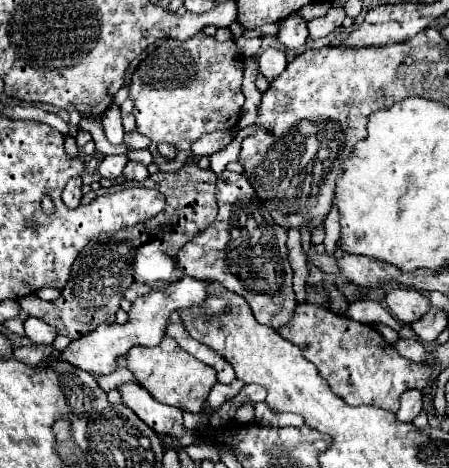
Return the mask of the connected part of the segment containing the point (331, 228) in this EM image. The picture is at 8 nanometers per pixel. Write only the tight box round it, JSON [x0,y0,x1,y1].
[323,205,341,255]

